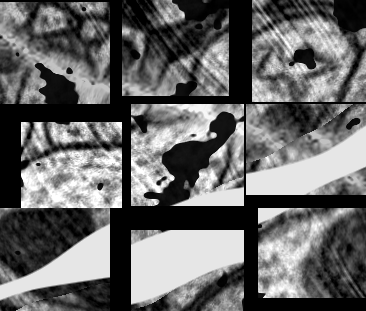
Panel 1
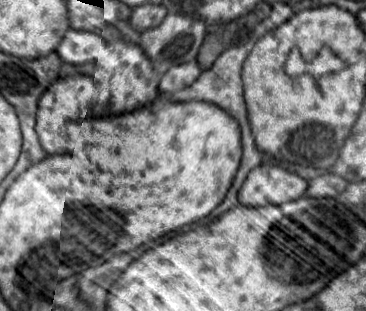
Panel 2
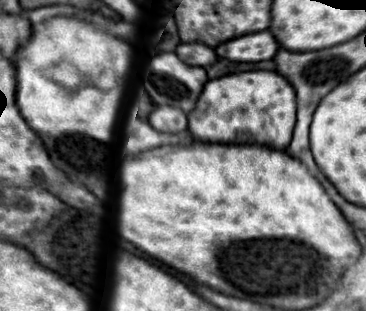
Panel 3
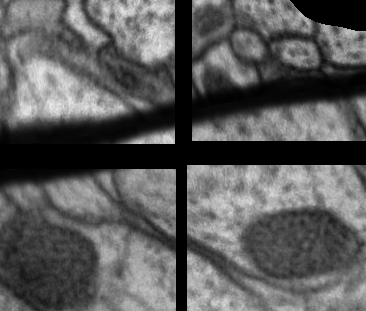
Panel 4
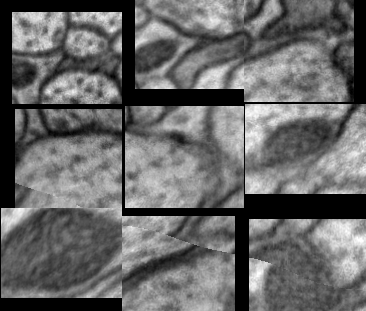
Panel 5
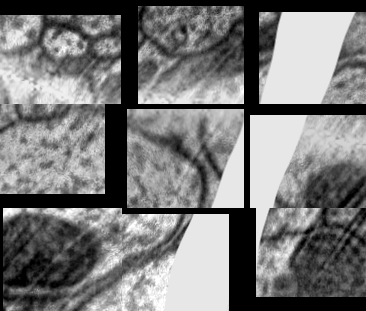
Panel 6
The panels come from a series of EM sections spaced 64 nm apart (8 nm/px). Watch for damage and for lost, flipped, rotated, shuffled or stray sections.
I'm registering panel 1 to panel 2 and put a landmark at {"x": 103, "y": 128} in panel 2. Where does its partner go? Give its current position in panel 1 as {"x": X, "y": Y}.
{"x": 105, "y": 154}

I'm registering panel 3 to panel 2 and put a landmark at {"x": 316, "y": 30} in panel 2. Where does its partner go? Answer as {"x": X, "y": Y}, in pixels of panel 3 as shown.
{"x": 81, "y": 41}

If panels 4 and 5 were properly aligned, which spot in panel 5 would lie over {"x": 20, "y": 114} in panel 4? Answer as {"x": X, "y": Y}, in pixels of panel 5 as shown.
{"x": 333, "y": 70}

